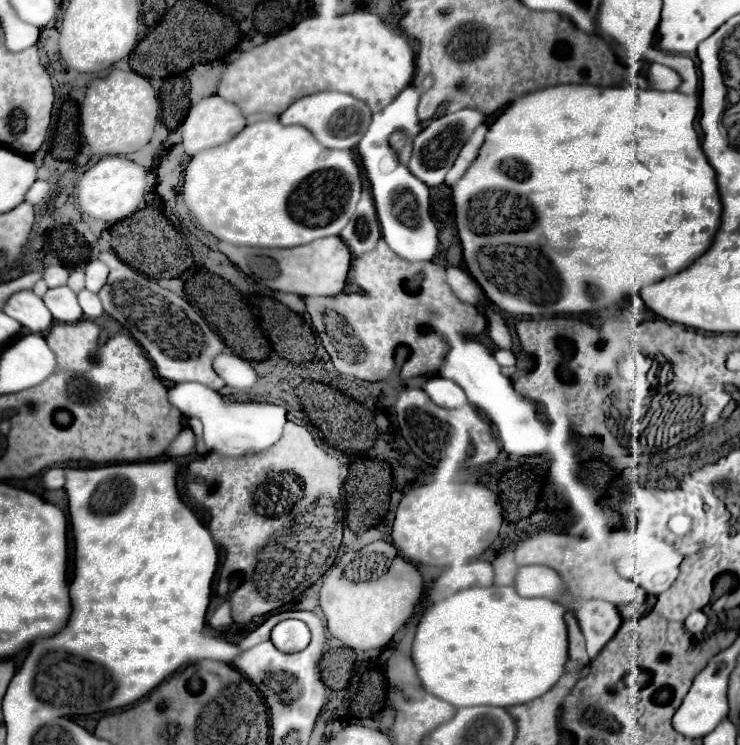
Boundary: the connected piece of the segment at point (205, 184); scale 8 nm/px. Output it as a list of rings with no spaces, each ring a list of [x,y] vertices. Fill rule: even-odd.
[[[258,121],[244,127],[232,141],[200,151],[184,171],[182,197],[198,223],[220,241],[246,247],[298,247],[322,237],[340,235],[360,199],[362,179],[354,153],[326,149],[300,125],[284,127],[280,121]]]

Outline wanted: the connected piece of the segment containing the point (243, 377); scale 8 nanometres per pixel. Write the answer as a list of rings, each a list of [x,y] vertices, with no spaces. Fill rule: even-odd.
[[[222,353],[214,359],[214,371],[226,381],[228,387],[248,391],[254,385],[258,385],[260,377],[254,371],[252,363],[246,359],[240,359],[234,353]]]

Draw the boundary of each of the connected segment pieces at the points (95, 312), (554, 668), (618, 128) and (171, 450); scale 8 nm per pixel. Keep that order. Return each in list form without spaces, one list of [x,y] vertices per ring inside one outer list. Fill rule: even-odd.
[[[82,289],[82,291],[78,293],[78,303],[80,303],[86,319],[98,319],[98,317],[102,317],[102,313],[104,313],[98,295],[92,293],[92,291],[88,291],[88,289]]]
[[[470,587],[434,603],[418,623],[412,661],[428,693],[454,707],[512,707],[528,703],[548,693],[564,675],[568,661],[568,631],[564,627],[564,607],[550,599],[526,599],[514,587]]]
[[[558,85],[558,87],[546,87],[546,89],[540,89],[540,91],[534,91],[534,93],[528,93],[528,95],[522,95],[518,97],[516,101],[512,101],[504,113],[490,125],[490,131],[486,135],[486,141],[476,157],[476,161],[470,165],[470,169],[466,171],[466,175],[452,187],[452,199],[454,199],[454,211],[456,211],[456,225],[458,225],[458,237],[460,237],[460,243],[462,243],[462,251],[464,251],[464,261],[466,261],[466,267],[468,267],[468,273],[476,279],[476,283],[480,283],[486,299],[496,305],[500,311],[504,313],[510,313],[510,315],[534,315],[536,311],[530,311],[530,309],[540,309],[540,315],[542,317],[552,317],[552,315],[578,315],[578,313],[590,313],[590,311],[600,311],[600,309],[608,309],[610,305],[622,301],[624,297],[628,295],[634,295],[638,293],[642,287],[650,285],[650,283],[658,283],[670,275],[676,275],[678,271],[684,271],[686,267],[690,267],[700,255],[704,255],[708,251],[708,247],[712,245],[718,229],[720,229],[720,221],[722,221],[722,201],[720,201],[720,193],[718,193],[718,185],[716,185],[716,173],[712,169],[712,165],[708,163],[702,147],[700,147],[700,141],[698,141],[698,135],[694,131],[694,117],[696,117],[696,111],[698,111],[698,99],[696,97],[688,97],[688,95],[682,95],[678,91],[652,91],[652,89],[640,89],[640,87],[594,87],[594,85]],[[506,169],[512,169],[512,177],[506,173]],[[474,213],[486,213],[486,219],[482,223],[482,229],[480,229],[480,223],[474,225]],[[504,229],[528,229],[528,231],[508,231],[508,233],[500,233]],[[532,239],[540,239],[540,243],[544,245],[534,245],[532,247]]]
[[[186,427],[186,429],[180,431],[180,435],[176,437],[176,441],[168,447],[166,455],[168,457],[184,457],[184,455],[190,455],[192,449],[194,449],[194,445],[196,445],[196,437],[194,437],[192,429]]]

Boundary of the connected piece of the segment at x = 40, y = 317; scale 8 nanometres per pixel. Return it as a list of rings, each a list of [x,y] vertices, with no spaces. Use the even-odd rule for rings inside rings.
[[[32,291],[14,293],[4,305],[4,313],[16,319],[30,333],[48,333],[54,323],[52,313],[44,305],[44,301]]]

